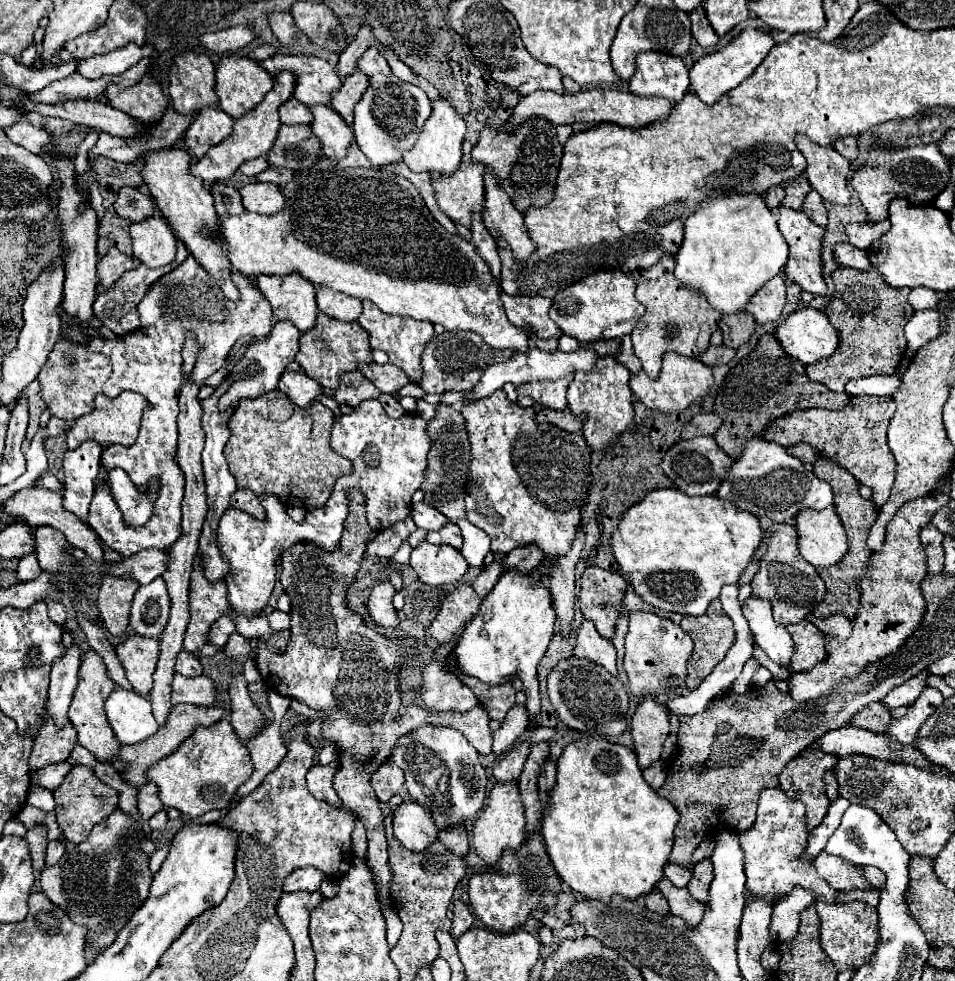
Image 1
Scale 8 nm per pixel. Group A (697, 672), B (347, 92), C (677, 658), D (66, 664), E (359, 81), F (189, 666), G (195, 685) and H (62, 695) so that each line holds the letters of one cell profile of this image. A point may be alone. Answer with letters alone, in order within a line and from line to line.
A
B E
C
D H
F
G

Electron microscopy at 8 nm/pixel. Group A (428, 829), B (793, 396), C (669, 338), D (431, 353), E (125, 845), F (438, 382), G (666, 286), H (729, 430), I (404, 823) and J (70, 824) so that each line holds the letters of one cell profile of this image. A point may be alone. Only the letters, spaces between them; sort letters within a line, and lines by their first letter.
A I
B H
C G
D F
E
J

